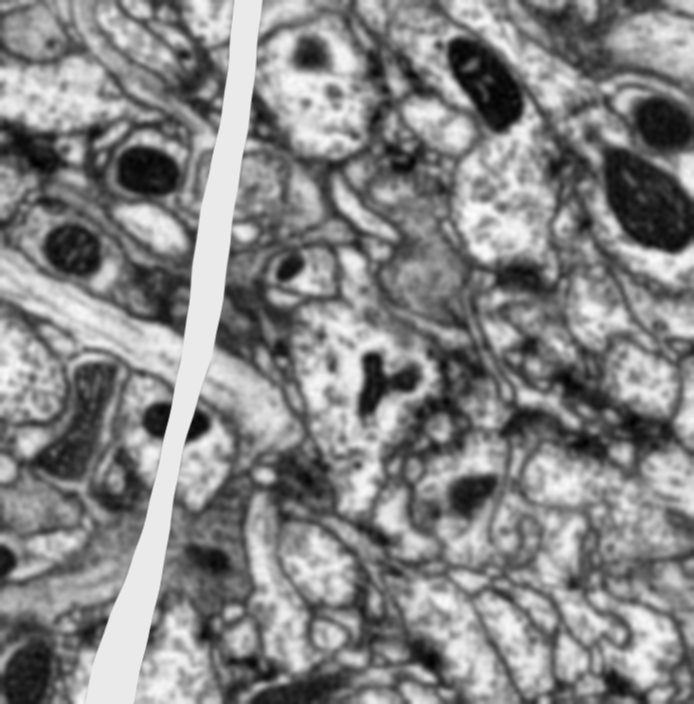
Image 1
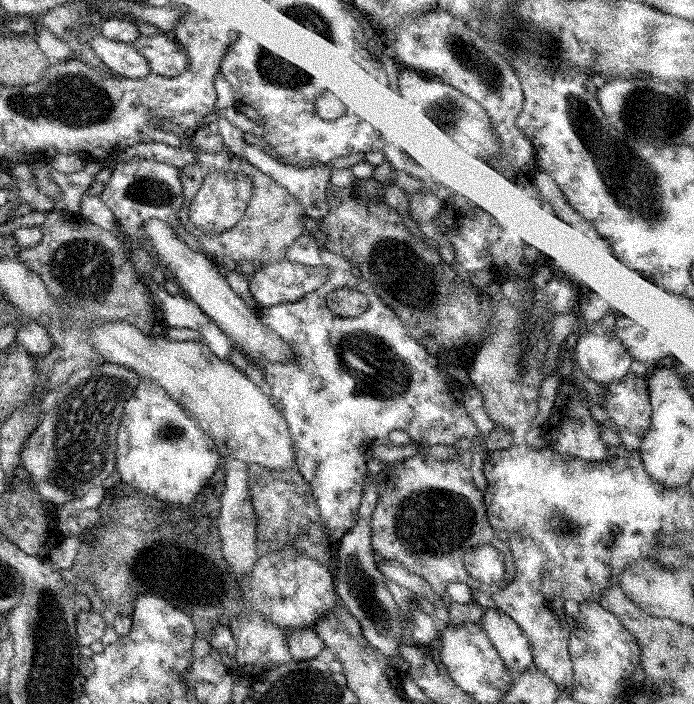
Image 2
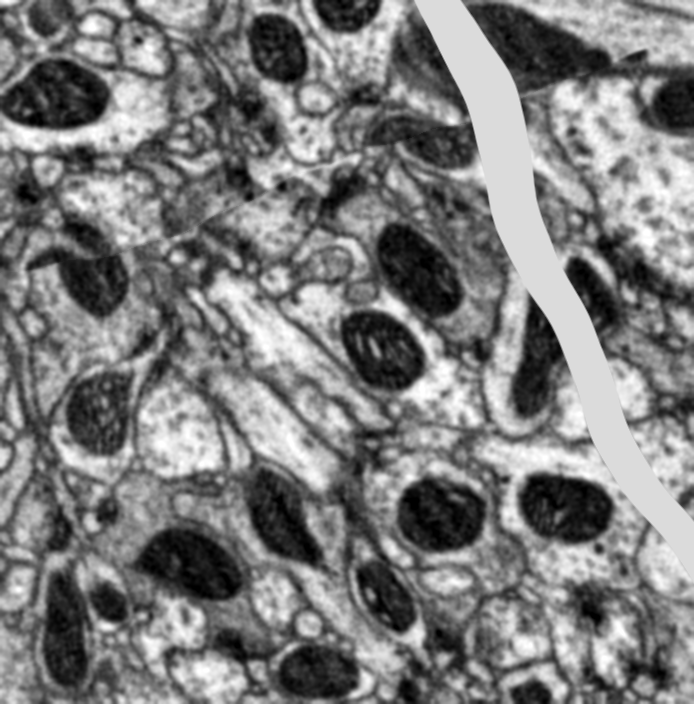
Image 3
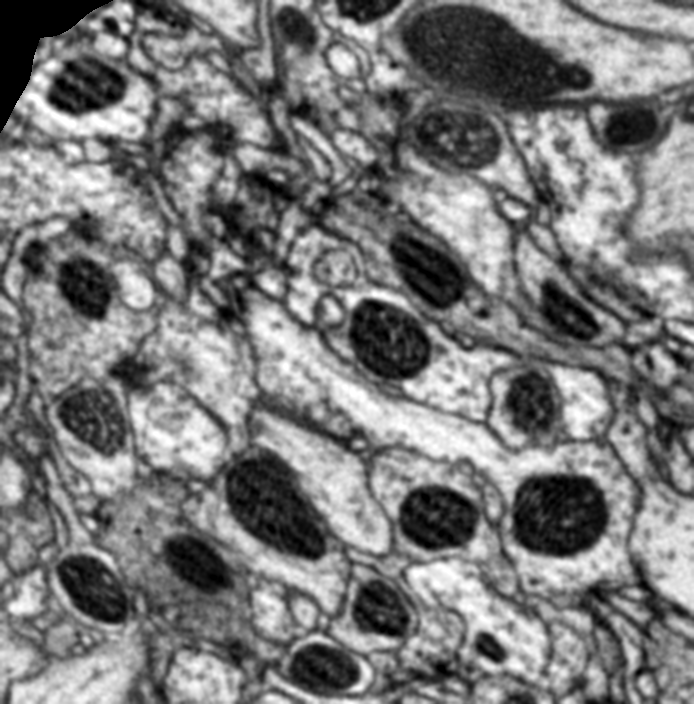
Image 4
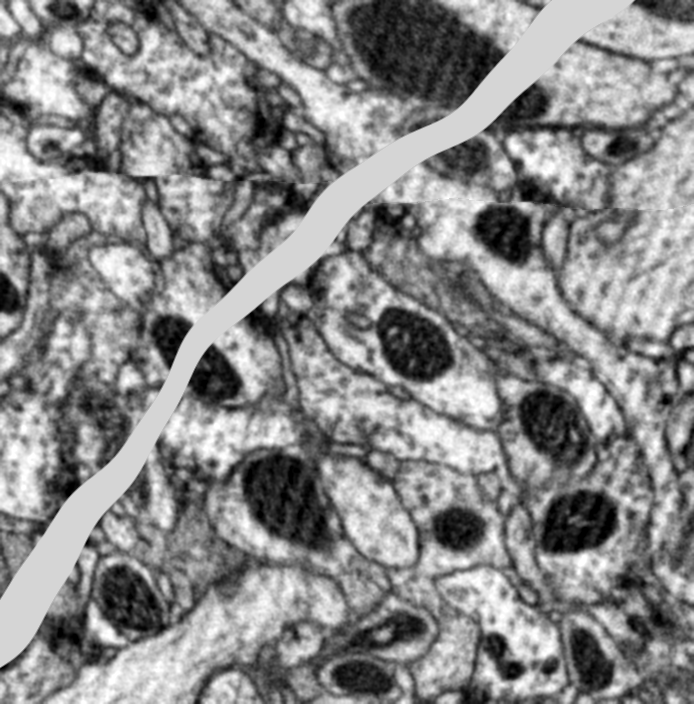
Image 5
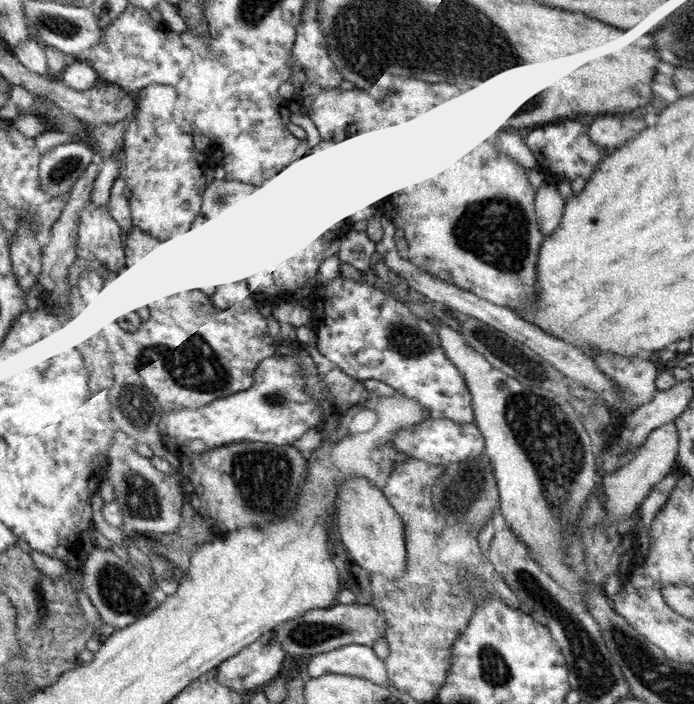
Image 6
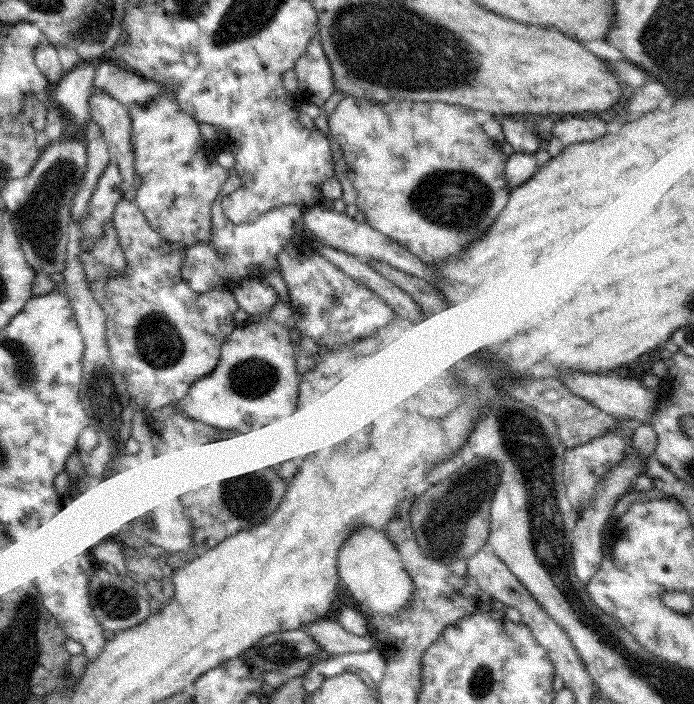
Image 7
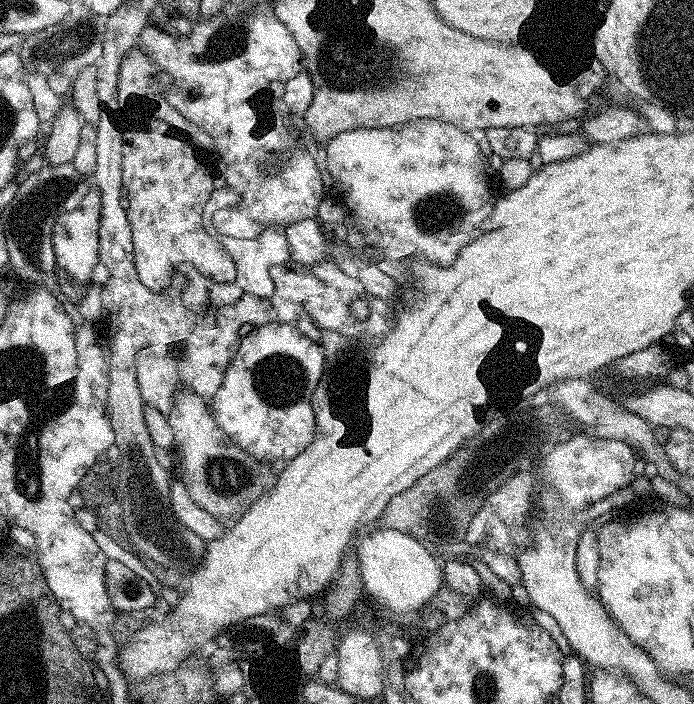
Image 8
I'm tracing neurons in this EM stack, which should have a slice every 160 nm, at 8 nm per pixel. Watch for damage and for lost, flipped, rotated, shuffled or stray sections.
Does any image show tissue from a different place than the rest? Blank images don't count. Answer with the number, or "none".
none

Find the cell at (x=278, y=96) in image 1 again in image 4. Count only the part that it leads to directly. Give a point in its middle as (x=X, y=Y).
(x=308, y=83)

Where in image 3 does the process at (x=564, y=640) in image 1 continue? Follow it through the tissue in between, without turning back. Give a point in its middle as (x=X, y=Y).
(x=539, y=688)

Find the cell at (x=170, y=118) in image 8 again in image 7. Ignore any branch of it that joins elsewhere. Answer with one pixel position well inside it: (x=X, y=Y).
(x=128, y=87)

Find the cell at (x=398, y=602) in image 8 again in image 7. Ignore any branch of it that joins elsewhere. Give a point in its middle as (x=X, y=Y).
(x=369, y=564)

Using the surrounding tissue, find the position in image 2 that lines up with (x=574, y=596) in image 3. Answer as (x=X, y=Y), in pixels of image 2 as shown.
(x=556, y=617)

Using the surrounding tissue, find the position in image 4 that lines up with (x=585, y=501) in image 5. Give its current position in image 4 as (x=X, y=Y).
(x=563, y=497)

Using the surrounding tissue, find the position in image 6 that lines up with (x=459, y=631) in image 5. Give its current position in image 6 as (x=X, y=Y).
(x=452, y=629)

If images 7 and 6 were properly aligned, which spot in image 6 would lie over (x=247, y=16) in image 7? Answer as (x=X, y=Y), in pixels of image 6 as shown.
(x=236, y=24)

